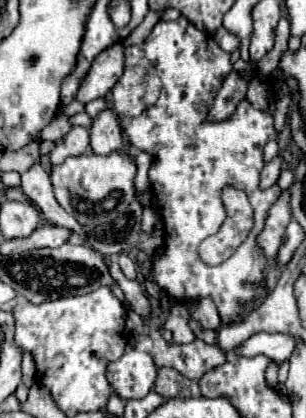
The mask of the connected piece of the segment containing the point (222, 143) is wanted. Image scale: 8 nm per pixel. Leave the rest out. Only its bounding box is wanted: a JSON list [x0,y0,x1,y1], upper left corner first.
[115,17,281,323]

